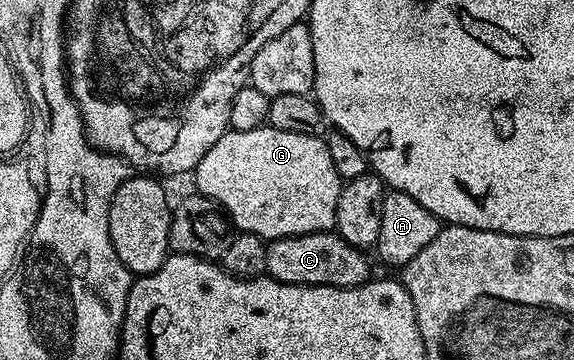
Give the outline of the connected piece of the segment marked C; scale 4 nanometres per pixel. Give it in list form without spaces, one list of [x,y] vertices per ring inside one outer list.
[[[337,231],[292,235],[267,244],[266,273],[280,283],[331,285],[337,289],[351,289],[366,284],[371,276],[366,257],[363,250],[352,247]]]

